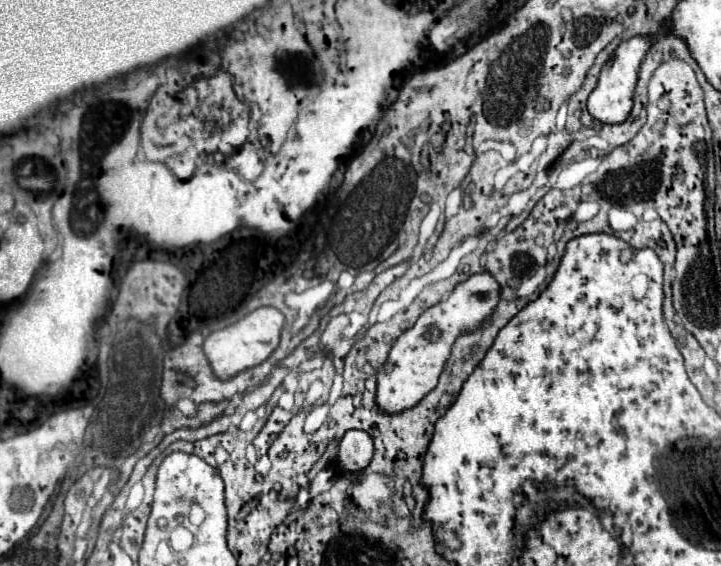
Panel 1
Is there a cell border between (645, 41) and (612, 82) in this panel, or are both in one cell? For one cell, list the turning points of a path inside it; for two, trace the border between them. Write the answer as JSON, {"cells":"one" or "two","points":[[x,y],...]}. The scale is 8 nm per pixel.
{"cells":"one","points":[[628,64]]}

